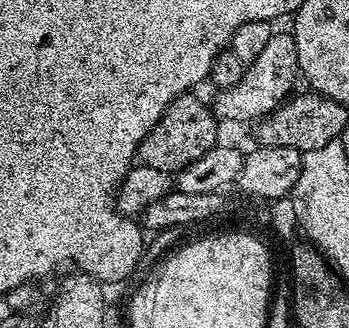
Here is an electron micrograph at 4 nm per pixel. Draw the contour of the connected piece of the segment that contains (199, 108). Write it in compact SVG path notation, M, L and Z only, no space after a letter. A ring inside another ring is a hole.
M189 92L178 96L166 108L166 112L150 128L150 132L140 141L138 158L143 165L158 168L158 172L175 175L186 164L194 164L201 156L206 156L210 148L218 145L216 126L218 119L212 113L212 107L207 101L199 98L199 93Z

